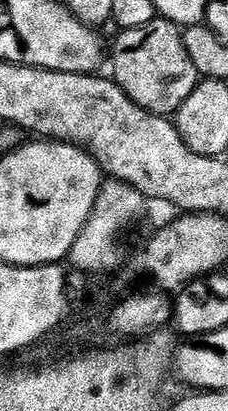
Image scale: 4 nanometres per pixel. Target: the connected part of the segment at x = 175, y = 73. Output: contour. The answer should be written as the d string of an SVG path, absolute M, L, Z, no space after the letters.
M156 17L143 28L121 30L113 42L112 81L139 108L162 116L176 115L177 109L191 96L196 88L199 75L187 48L181 39L182 27L176 26L163 17Z

